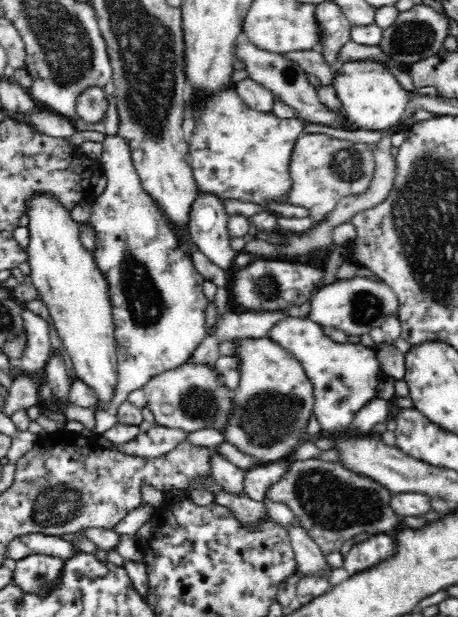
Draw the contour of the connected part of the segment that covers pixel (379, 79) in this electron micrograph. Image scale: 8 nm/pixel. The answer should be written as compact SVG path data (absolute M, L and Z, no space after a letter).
M359 60L340 64L332 81L336 98L342 104L343 114L355 129L383 131L401 123L407 105L408 92L383 64L377 61Z

